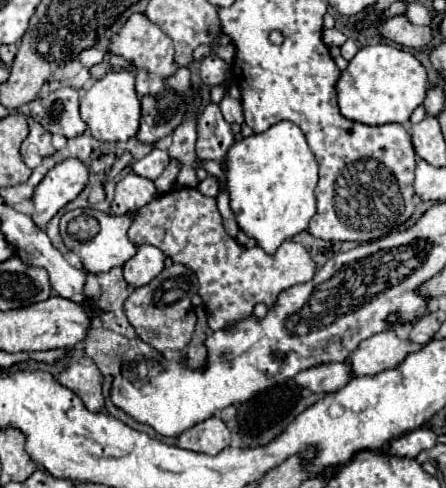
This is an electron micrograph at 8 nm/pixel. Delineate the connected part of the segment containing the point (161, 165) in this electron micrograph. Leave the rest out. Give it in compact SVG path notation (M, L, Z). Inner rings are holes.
M152 149L146 157L142 157L140 161L136 161L136 165L132 167L132 171L136 175L142 175L142 177L154 181L166 169L168 163L170 163L168 149Z

